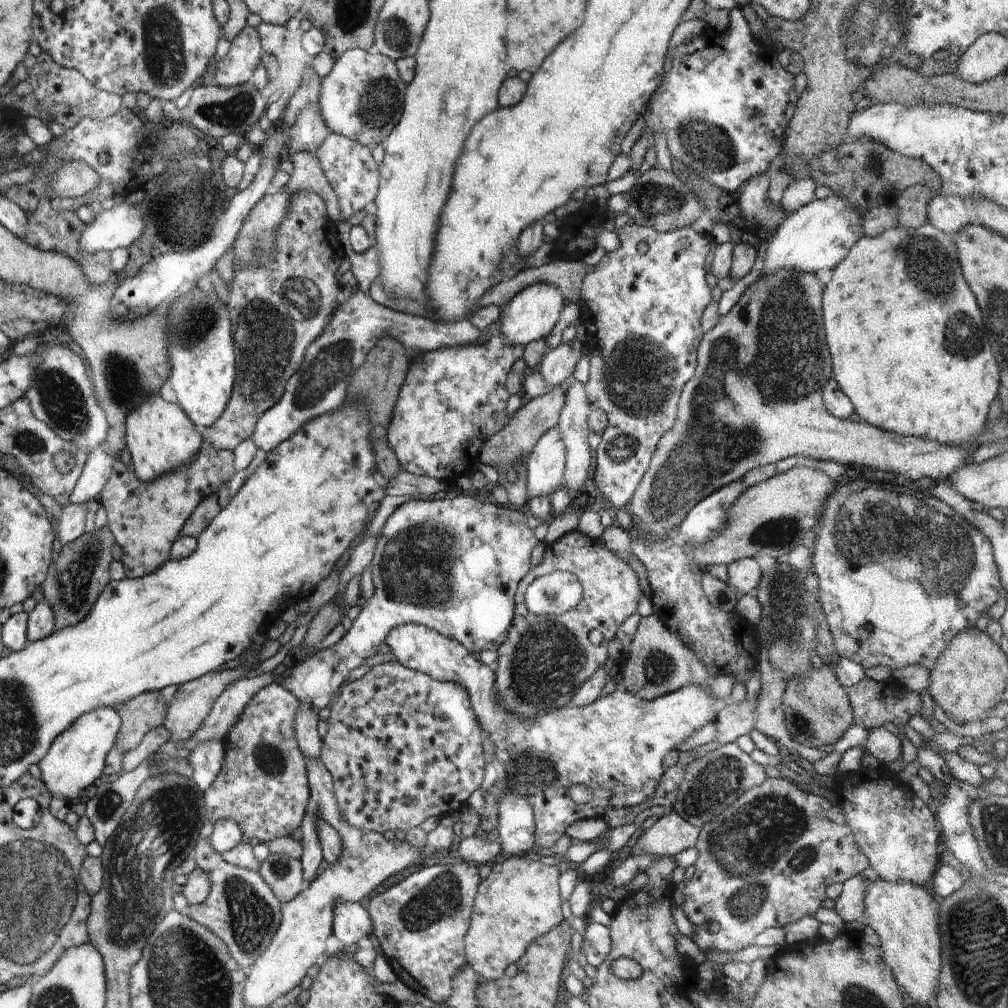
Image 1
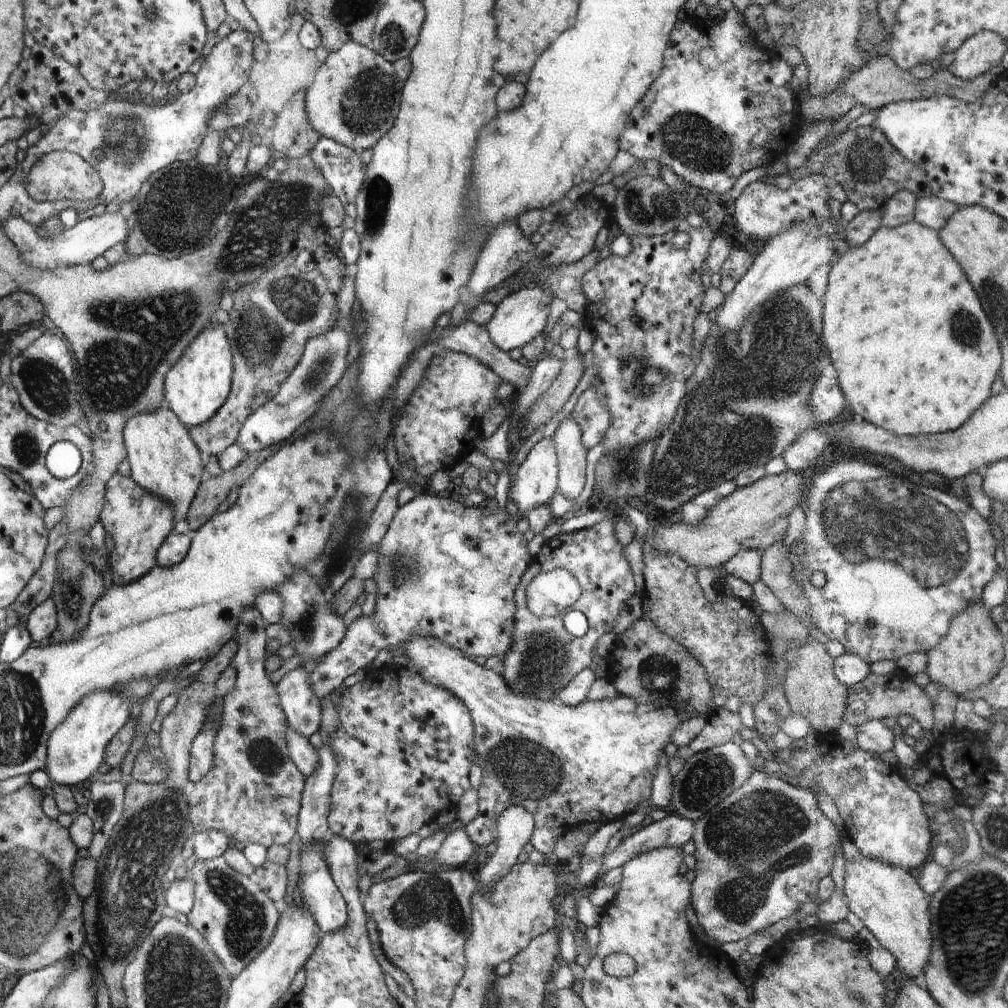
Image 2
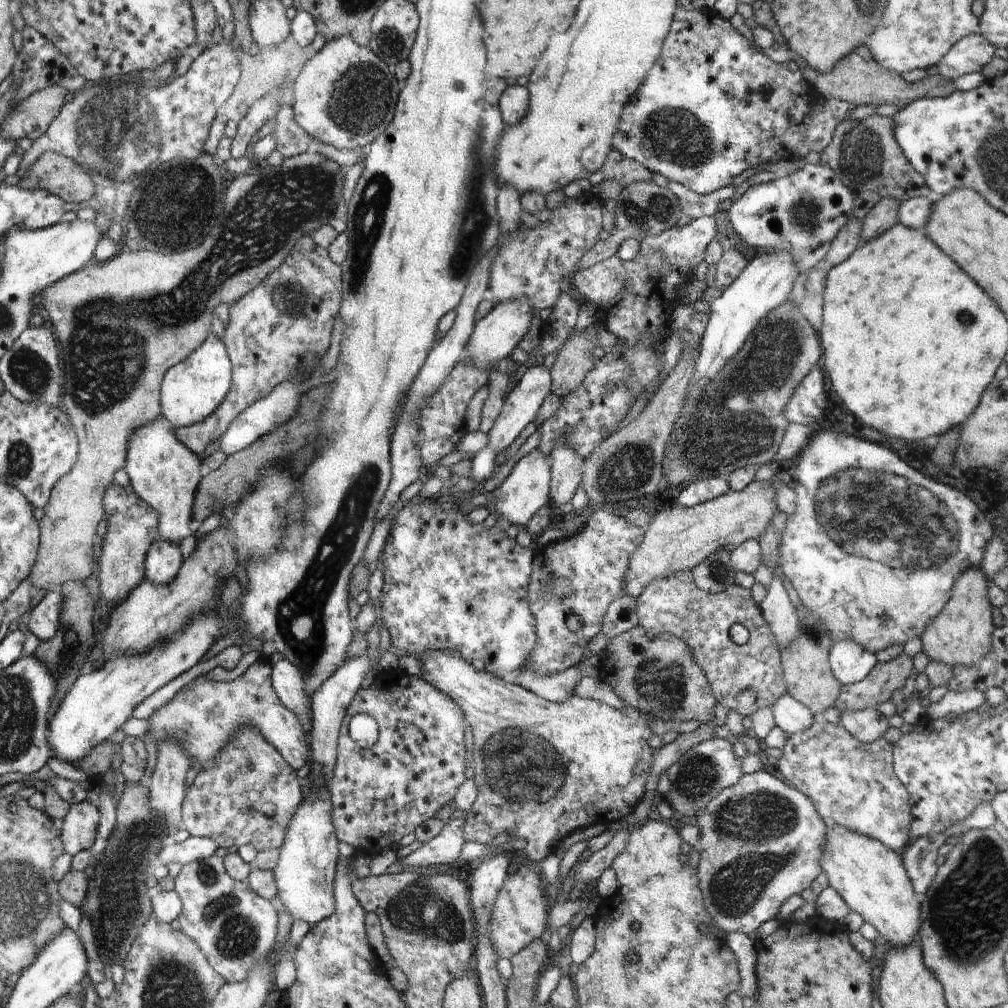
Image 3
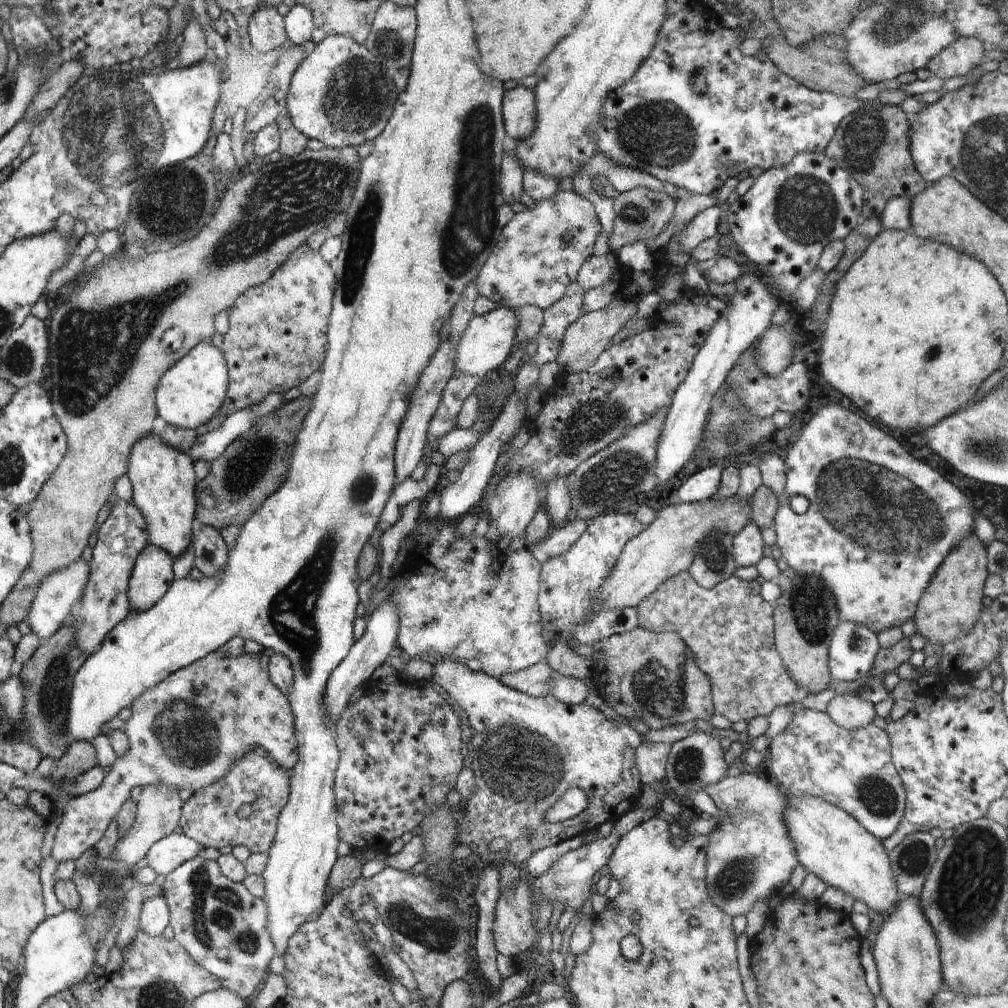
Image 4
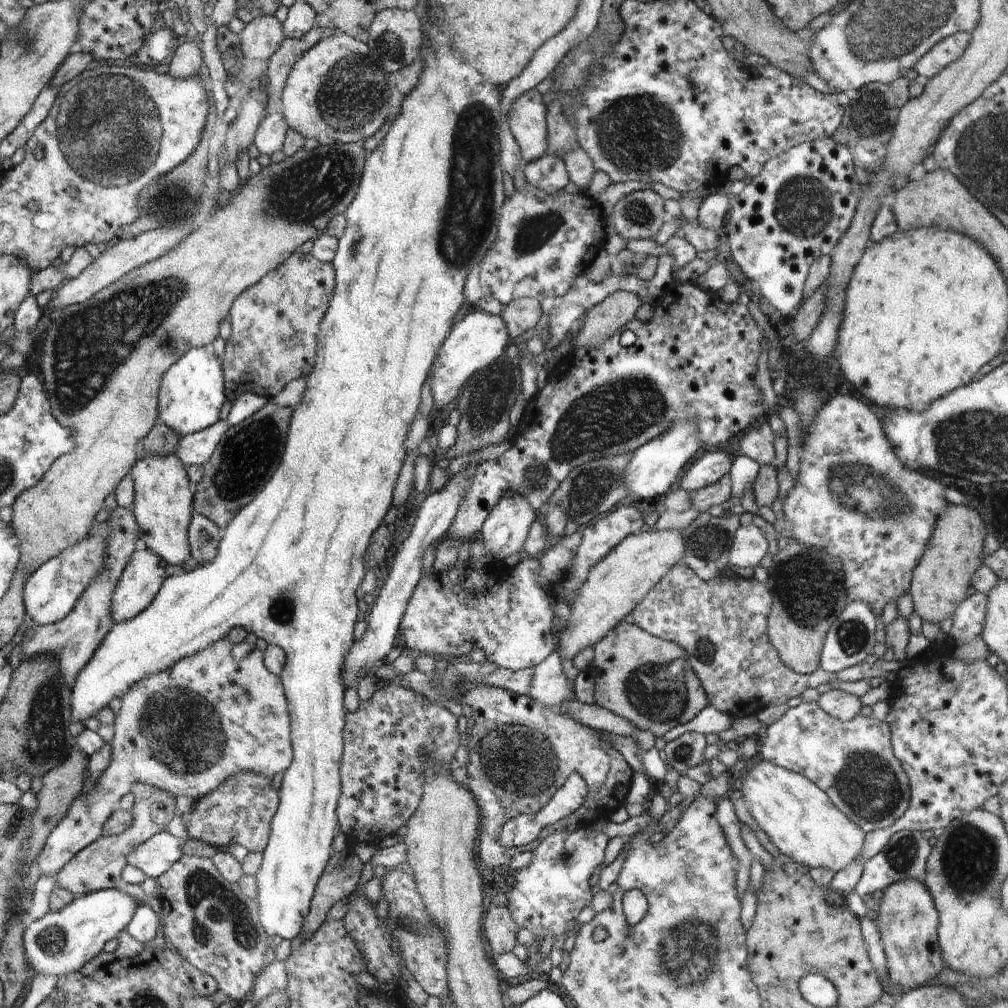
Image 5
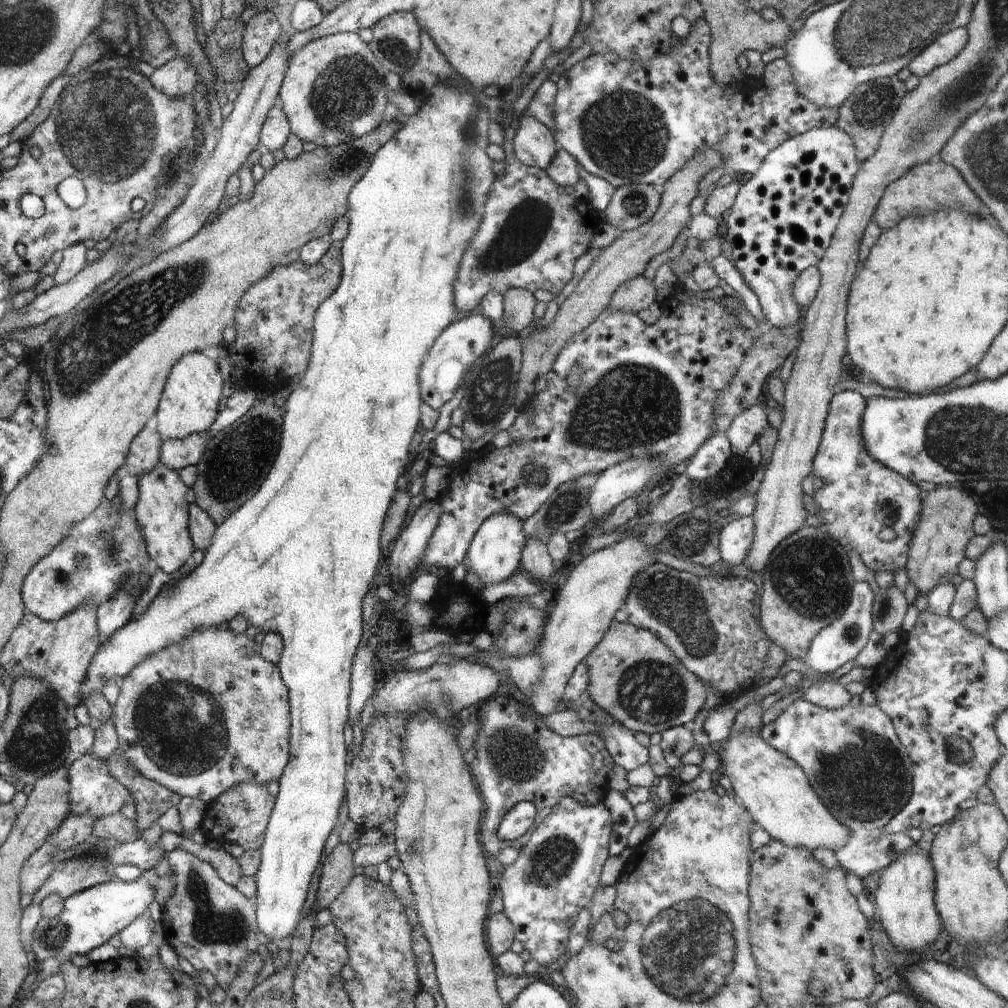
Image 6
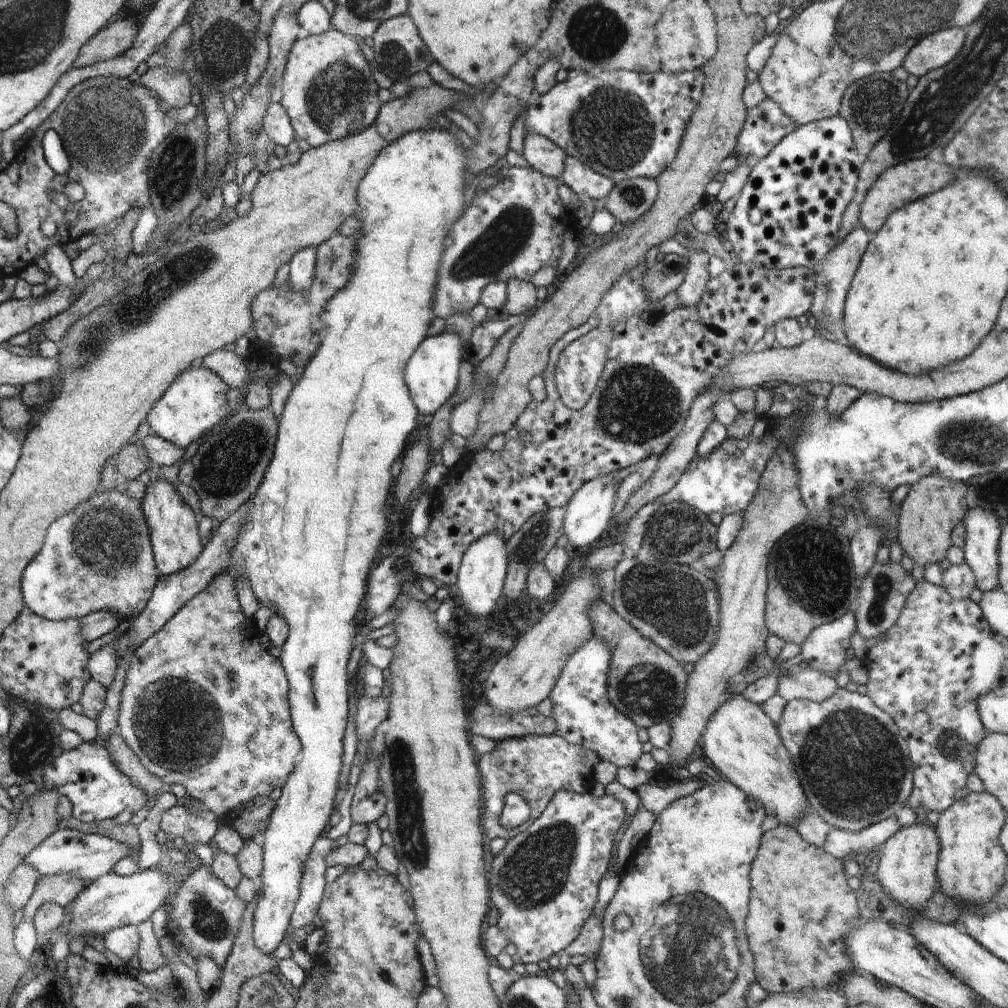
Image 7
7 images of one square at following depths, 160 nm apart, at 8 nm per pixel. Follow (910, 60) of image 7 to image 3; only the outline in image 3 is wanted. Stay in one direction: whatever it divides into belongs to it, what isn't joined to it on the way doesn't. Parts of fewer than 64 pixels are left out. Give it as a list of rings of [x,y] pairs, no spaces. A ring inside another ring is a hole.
[[[981,34],[962,37],[937,64],[939,74],[952,81],[958,76],[981,72],[994,58],[996,47]]]

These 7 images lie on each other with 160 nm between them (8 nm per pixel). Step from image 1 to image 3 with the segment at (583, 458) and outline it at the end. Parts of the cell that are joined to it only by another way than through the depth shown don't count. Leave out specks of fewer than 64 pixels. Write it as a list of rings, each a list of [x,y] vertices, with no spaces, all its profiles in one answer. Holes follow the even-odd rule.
[[[556,445],[550,454],[550,501],[559,506],[571,502],[581,484],[584,459],[568,445]]]

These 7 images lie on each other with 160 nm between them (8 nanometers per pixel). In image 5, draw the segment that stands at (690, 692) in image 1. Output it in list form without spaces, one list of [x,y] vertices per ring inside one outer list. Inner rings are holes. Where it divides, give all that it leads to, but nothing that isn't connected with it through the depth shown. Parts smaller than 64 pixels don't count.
[[[464,682],[458,686],[460,696],[458,702],[463,702],[472,708],[474,726],[470,732],[470,740],[464,742],[468,750],[469,762],[467,788],[474,794],[480,812],[479,838],[477,839],[478,861],[490,868],[498,868],[510,864],[512,854],[508,848],[498,844],[498,836],[502,826],[520,814],[536,814],[547,805],[555,792],[566,782],[572,772],[578,772],[587,785],[587,796],[584,804],[572,812],[568,820],[568,829],[578,830],[584,826],[592,826],[598,820],[609,820],[610,814],[620,806],[626,806],[626,794],[630,790],[632,770],[623,761],[620,753],[612,748],[612,744],[600,734],[600,731],[590,729],[576,720],[572,720],[560,705],[555,708],[542,706],[528,695],[514,695],[512,692],[486,684]]]

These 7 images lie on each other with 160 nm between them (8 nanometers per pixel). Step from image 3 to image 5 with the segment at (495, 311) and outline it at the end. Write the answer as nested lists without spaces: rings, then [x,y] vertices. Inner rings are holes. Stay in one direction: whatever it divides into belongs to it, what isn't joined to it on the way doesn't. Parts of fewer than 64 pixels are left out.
[[[482,310],[468,312],[462,320],[454,324],[450,337],[438,352],[437,361],[433,364],[434,371],[430,372],[426,389],[432,394],[434,409],[444,409],[451,407],[461,394],[461,388],[475,375],[478,370],[492,366],[493,363],[501,356],[505,355],[510,338],[506,332],[506,324],[500,315],[492,315]]]

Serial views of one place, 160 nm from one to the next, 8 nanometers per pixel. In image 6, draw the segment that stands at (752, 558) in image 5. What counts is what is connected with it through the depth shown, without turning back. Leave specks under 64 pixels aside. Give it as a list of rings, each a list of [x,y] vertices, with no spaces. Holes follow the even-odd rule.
[[[747,515],[724,526],[719,532],[721,560],[732,565],[744,563],[753,543],[754,531],[753,518]]]

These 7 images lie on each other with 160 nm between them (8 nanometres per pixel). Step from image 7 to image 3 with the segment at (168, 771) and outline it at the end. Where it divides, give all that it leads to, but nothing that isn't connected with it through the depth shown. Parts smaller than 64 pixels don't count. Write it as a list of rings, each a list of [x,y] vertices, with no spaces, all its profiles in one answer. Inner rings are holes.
[[[261,658],[232,682],[203,680],[202,677],[204,676],[194,680],[194,685],[188,684],[181,692],[177,692],[171,701],[167,702],[150,717],[146,734],[149,731],[153,732],[157,746],[160,739],[169,739],[170,737],[178,739],[191,758],[191,764],[199,760],[203,767],[205,762],[214,758],[223,749],[223,746],[233,738],[238,729],[245,726],[256,727],[278,749],[278,752],[281,752],[281,755],[291,767],[302,772],[307,770],[312,750],[308,740],[308,733],[313,725],[311,696],[305,689],[303,674],[297,666],[286,659],[271,665],[267,658]],[[82,801],[73,804],[70,812],[63,818],[63,847],[68,854],[92,849],[96,842],[97,831],[100,829],[100,808],[91,802]]]

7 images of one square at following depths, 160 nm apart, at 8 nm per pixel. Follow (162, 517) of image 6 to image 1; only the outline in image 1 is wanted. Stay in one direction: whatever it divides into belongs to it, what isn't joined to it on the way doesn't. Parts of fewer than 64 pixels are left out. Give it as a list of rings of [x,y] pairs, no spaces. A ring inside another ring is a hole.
[[[159,394],[139,403],[126,415],[124,447],[128,448],[130,462],[142,481],[150,482],[159,476],[187,467],[193,462],[200,444],[202,436],[194,430],[194,423],[186,412],[180,405],[169,403]]]

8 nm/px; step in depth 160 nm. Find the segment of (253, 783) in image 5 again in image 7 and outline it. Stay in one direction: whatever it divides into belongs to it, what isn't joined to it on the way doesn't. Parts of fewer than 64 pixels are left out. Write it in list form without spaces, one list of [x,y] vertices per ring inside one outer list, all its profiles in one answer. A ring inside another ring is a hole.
[[[258,798],[236,808],[226,816],[218,817],[218,825],[232,826],[242,840],[254,839],[258,832],[262,833],[262,822],[270,818],[274,806],[276,804],[270,798]]]

